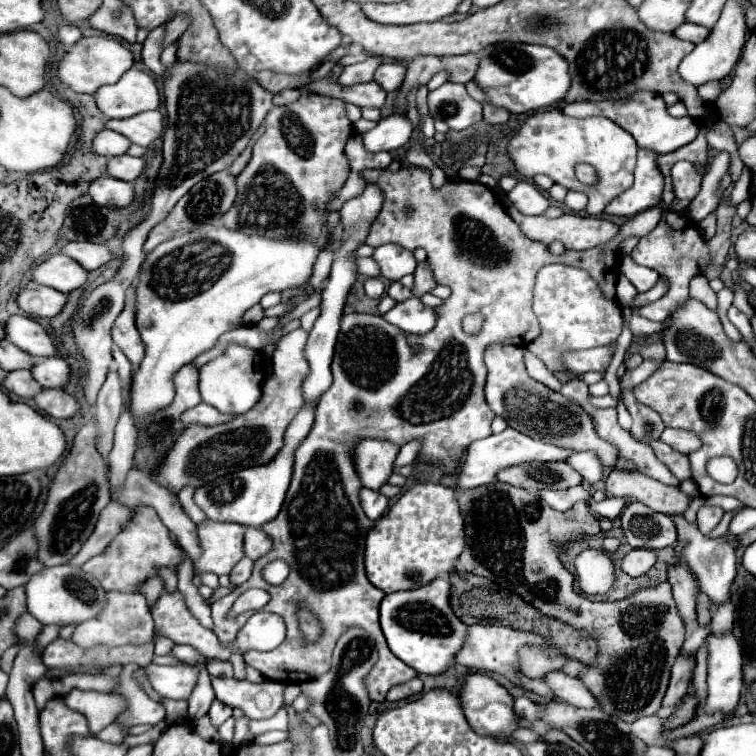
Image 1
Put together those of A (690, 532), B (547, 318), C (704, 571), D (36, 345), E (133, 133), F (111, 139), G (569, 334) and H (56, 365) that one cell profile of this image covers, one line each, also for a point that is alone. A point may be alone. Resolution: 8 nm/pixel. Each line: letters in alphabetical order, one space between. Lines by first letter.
A C
B G
D
E
F
H

